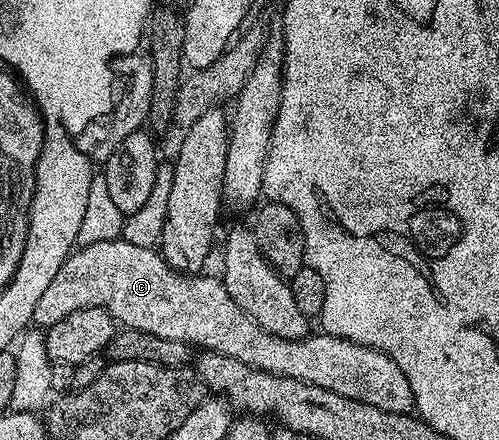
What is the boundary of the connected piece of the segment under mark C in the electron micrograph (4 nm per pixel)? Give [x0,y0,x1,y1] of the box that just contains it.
[32,237,414,415]

